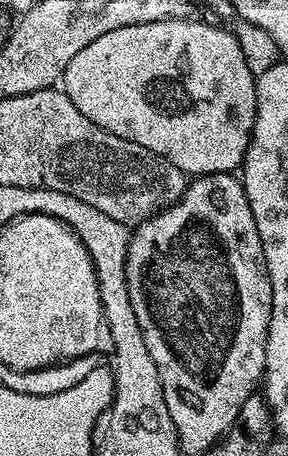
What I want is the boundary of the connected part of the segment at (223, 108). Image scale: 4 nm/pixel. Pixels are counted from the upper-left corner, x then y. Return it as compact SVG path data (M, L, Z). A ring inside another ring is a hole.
M196 19L181 21L158 21L157 23L141 23L133 27L117 27L117 31L109 31L109 35L101 35L101 39L93 39L89 47L77 51L73 59L69 59L69 67L63 73L62 88L73 99L73 107L85 115L85 119L93 119L97 127L105 127L113 135L125 139L129 143L137 143L145 147L145 151L153 151L153 155L161 155L173 167L177 167L188 175L205 173L235 173L247 158L247 148L251 142L251 132L257 111L257 95L255 94L256 74L251 73L251 65L247 62L247 53L243 45L222 24L206 25Z

